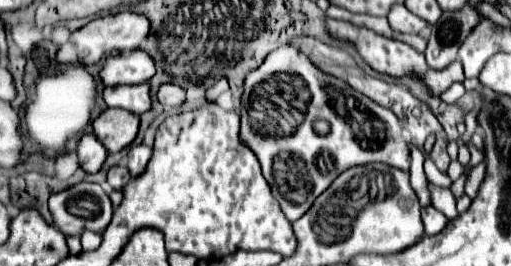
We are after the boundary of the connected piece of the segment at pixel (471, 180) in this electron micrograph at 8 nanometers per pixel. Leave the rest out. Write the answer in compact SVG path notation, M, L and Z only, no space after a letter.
M485 162L473 166L467 170L467 180L465 180L465 194L469 198L477 196L477 186L481 184L481 178L485 176Z

